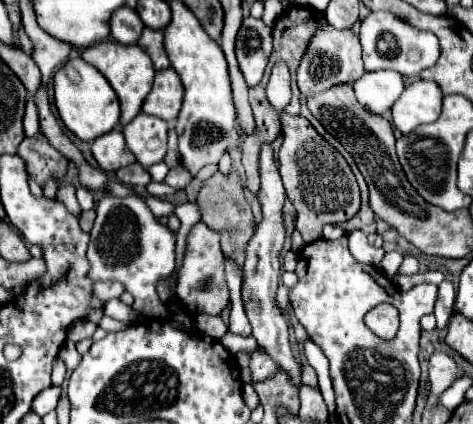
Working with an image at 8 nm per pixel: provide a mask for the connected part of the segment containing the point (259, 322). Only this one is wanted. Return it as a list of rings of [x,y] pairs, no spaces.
[[[264,145],[260,151],[260,177],[262,177],[260,205],[262,205],[264,219],[256,227],[254,239],[250,239],[250,243],[246,247],[246,275],[244,275],[244,287],[242,287],[242,301],[244,301],[244,309],[246,309],[246,315],[252,325],[252,337],[258,341],[258,349],[268,353],[280,365],[280,369],[288,375],[292,385],[300,385],[300,365],[296,363],[290,343],[288,343],[288,323],[282,315],[284,311],[274,305],[274,295],[276,295],[278,277],[280,277],[278,253],[284,245],[284,235],[286,235],[284,215],[282,215],[282,205],[284,205],[286,193],[284,193],[284,187],[282,187],[282,181],[280,181],[280,175],[278,175],[272,155],[274,155],[272,147]]]

